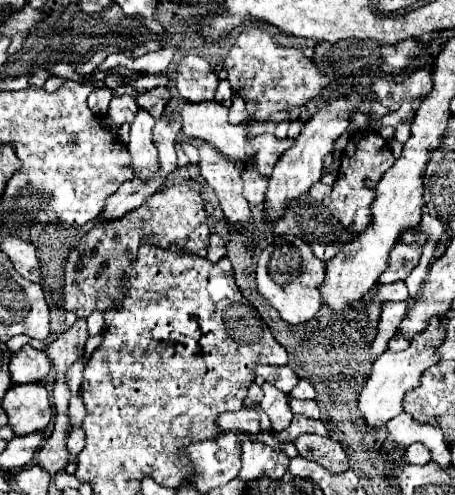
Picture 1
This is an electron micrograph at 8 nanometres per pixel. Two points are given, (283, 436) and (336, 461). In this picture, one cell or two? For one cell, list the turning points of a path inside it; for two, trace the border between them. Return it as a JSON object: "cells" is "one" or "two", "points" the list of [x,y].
{"cells":"two","points":[[293,442],[300,435],[303,434],[318,434],[321,436],[329,436]]}

